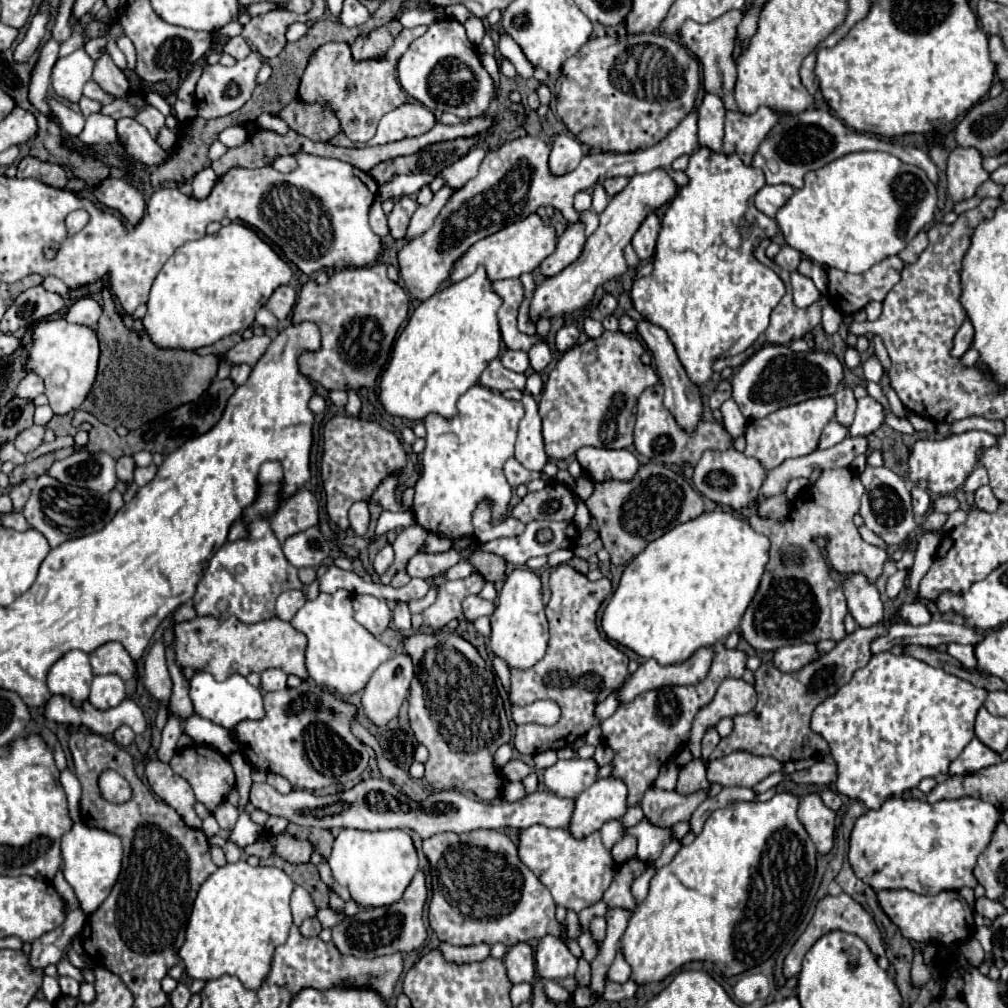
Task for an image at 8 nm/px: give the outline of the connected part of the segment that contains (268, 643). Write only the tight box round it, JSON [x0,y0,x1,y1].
[175,617,309,681]

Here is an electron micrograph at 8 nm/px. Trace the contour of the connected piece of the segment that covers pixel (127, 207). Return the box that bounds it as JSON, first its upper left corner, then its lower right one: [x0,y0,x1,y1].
[95,179,145,225]

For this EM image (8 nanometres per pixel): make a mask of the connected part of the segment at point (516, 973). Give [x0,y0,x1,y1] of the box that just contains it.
[503,943,535,985]

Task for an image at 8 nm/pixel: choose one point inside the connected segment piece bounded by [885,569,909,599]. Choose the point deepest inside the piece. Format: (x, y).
(895, 584)

